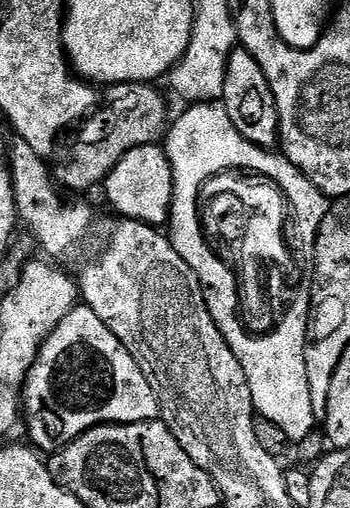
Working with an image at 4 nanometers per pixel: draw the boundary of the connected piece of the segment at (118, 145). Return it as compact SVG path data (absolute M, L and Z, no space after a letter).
M137 82L126 87L127 94L123 94L112 106L100 105L78 127L79 143L71 150L71 159L57 170L57 178L64 187L68 186L71 190L91 190L103 184L113 172L115 166L127 152L133 148L141 148L142 145L153 145L162 143L169 129L169 117L167 118L167 102L163 99L163 94L158 90L158 85Z

